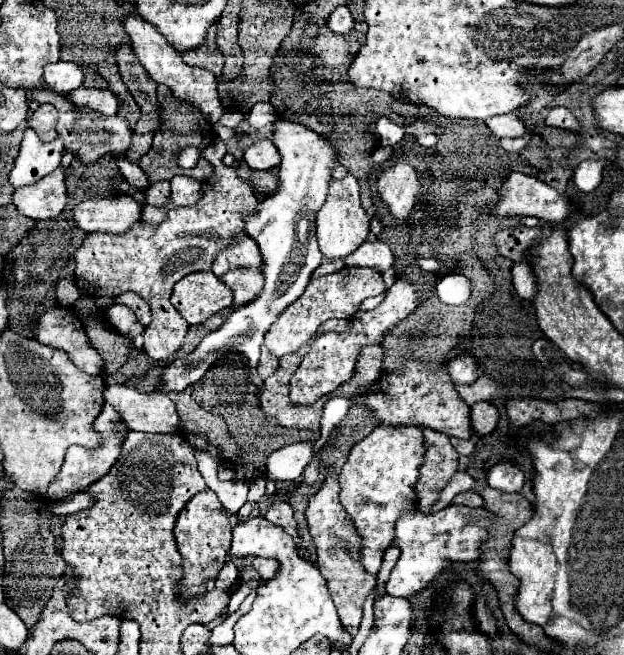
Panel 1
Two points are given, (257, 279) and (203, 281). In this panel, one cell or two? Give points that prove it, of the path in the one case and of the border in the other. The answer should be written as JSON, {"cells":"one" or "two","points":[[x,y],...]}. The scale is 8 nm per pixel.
{"cells":"two","points":[[221,279],[233,291],[234,300],[232,305]]}

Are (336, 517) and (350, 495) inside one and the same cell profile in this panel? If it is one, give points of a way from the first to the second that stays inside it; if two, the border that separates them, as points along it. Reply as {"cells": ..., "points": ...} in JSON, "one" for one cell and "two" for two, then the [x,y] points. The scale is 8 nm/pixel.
{"cells":"two","points":[[338,473],[341,487],[339,496],[341,504],[345,512],[349,513],[359,536],[362,538],[362,565],[371,574],[375,575]]}

